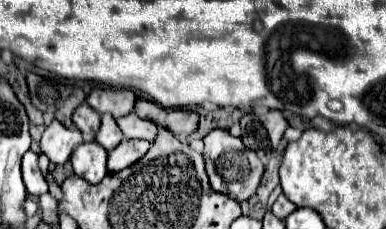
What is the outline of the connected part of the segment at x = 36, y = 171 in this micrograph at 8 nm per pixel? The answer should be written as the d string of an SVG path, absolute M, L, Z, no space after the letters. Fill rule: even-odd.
M28 150L23 155L21 162L22 178L25 187L30 195L36 195L36 197L40 197L42 193L48 191L48 183L38 166L38 159L38 154Z

